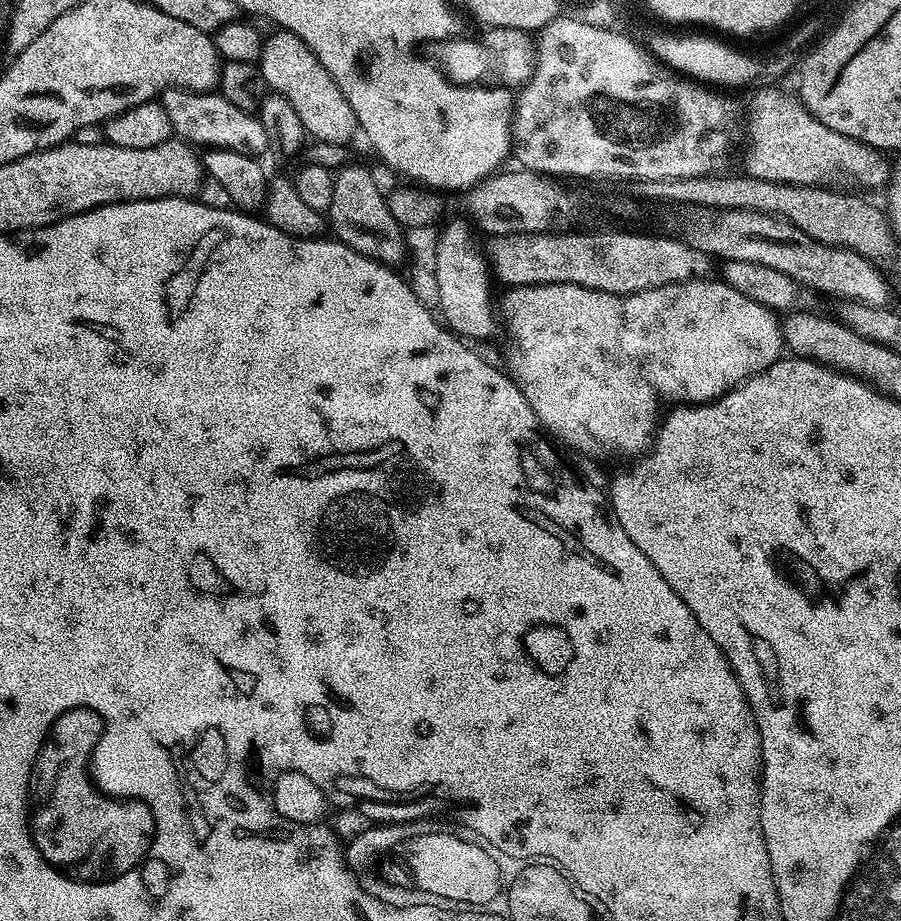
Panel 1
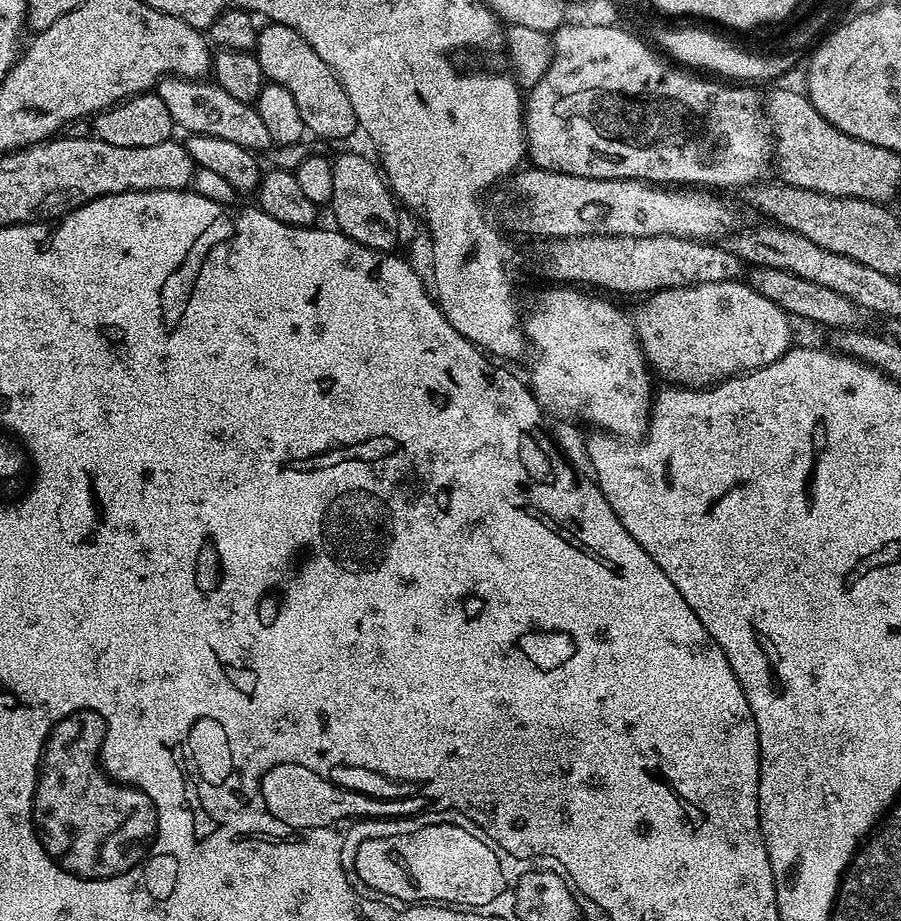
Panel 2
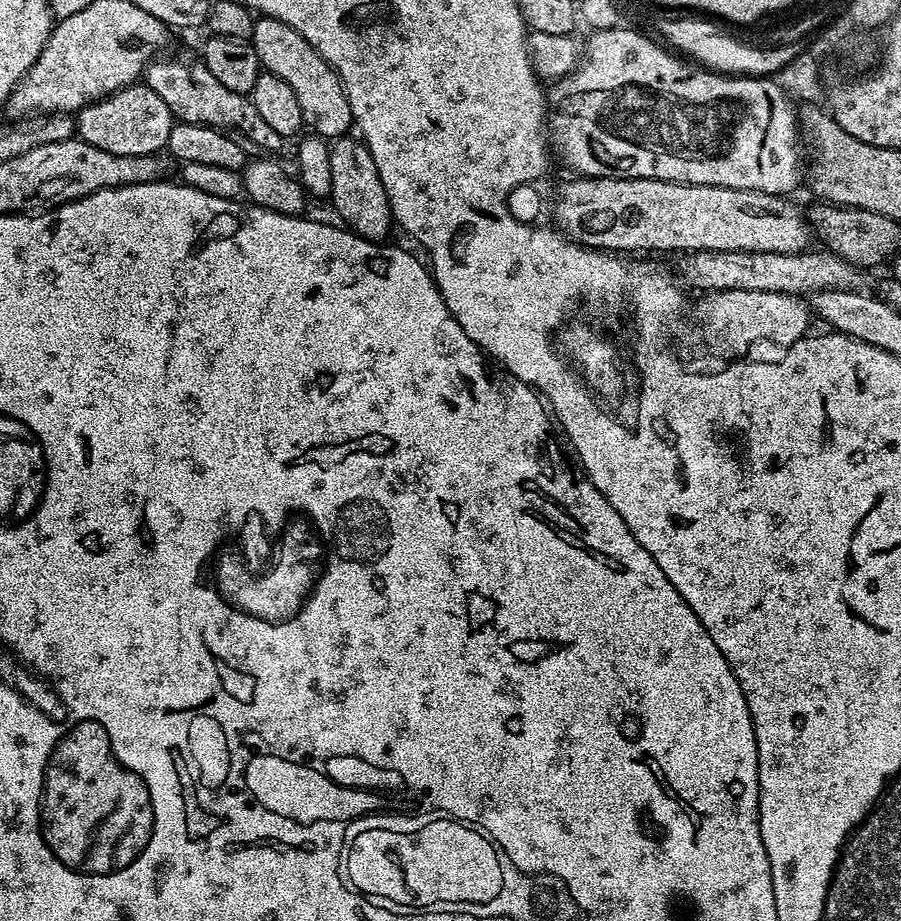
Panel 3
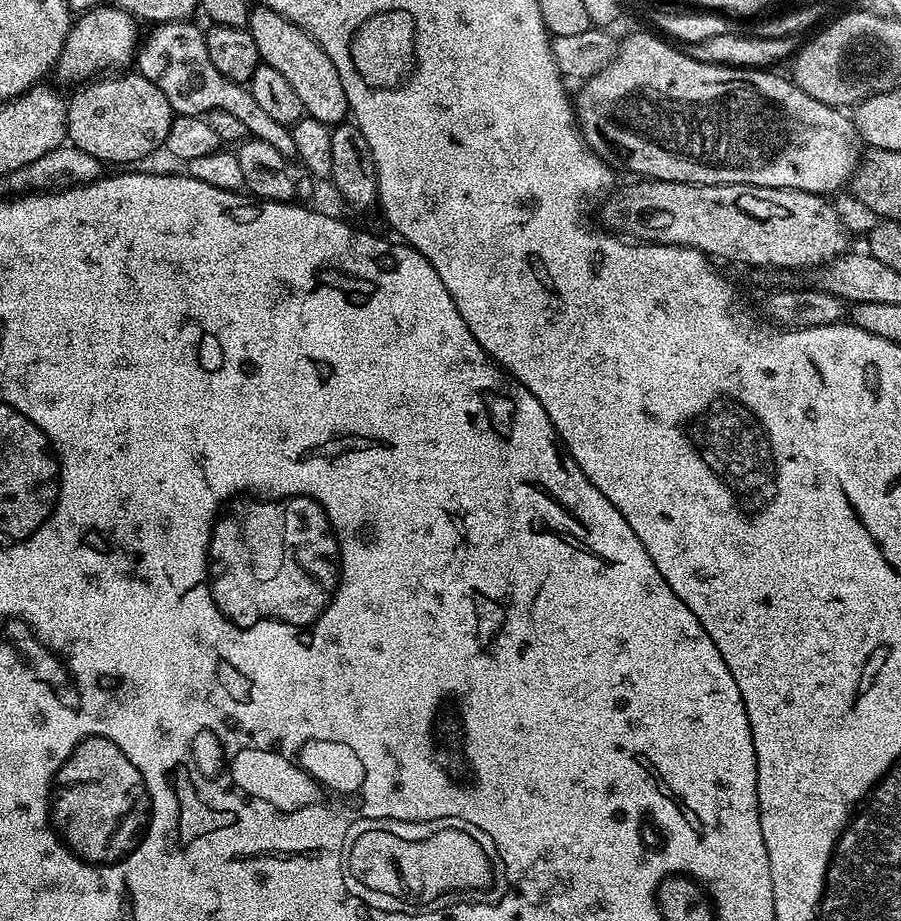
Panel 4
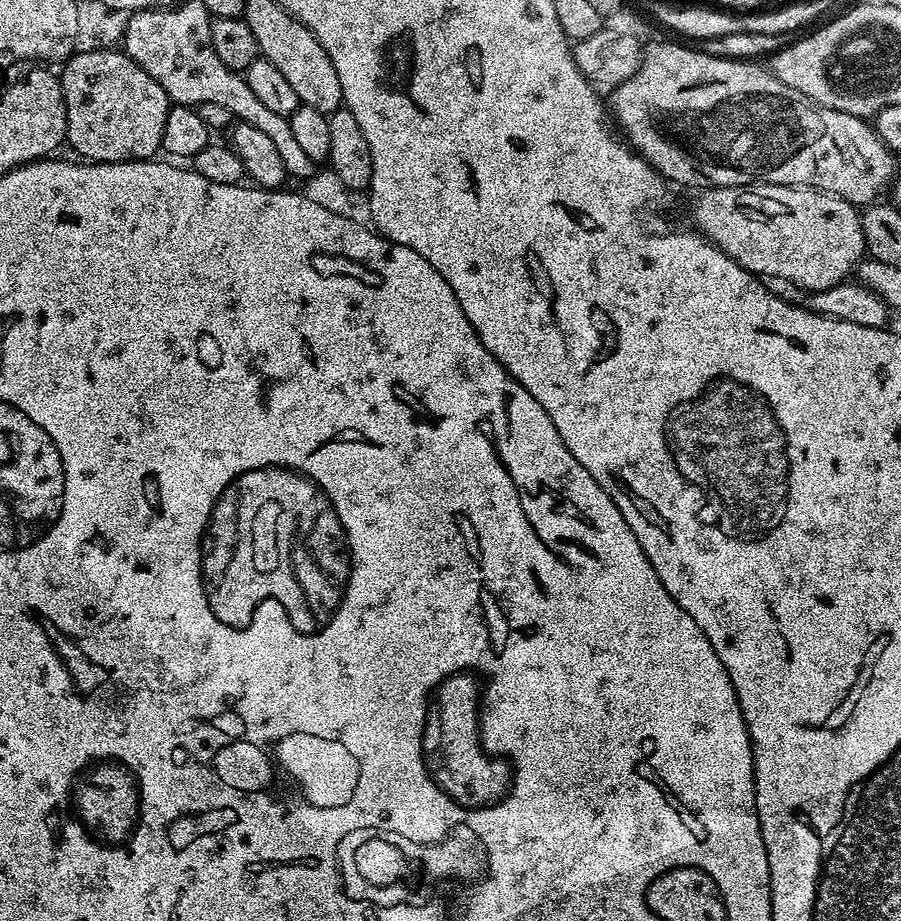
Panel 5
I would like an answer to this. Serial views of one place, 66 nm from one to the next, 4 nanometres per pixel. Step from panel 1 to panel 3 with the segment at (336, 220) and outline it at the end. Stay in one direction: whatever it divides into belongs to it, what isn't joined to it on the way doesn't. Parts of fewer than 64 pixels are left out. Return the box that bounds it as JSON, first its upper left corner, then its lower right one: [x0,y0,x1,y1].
[330,136,393,242]

